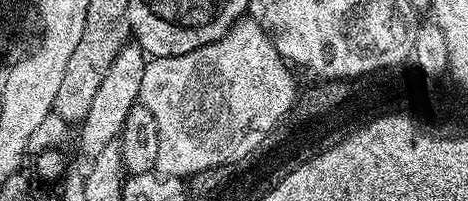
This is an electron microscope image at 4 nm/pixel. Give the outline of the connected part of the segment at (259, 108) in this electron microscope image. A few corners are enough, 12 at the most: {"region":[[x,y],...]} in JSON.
{"region":[[254,18],[151,58],[155,170],[196,176],[292,95]]}

